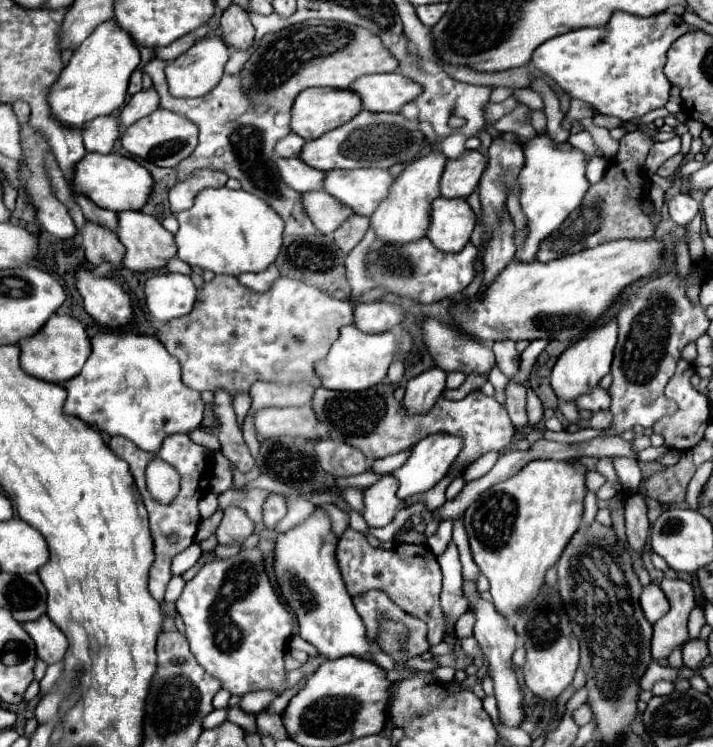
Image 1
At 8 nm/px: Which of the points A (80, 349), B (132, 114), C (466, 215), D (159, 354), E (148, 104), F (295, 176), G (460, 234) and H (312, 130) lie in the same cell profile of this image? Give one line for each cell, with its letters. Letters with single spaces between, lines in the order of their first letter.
A
B E
C G
D
F
H

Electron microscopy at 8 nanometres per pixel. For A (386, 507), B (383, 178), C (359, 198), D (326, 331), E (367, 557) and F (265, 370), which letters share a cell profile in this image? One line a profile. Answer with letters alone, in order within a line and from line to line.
A
B C
D F
E

